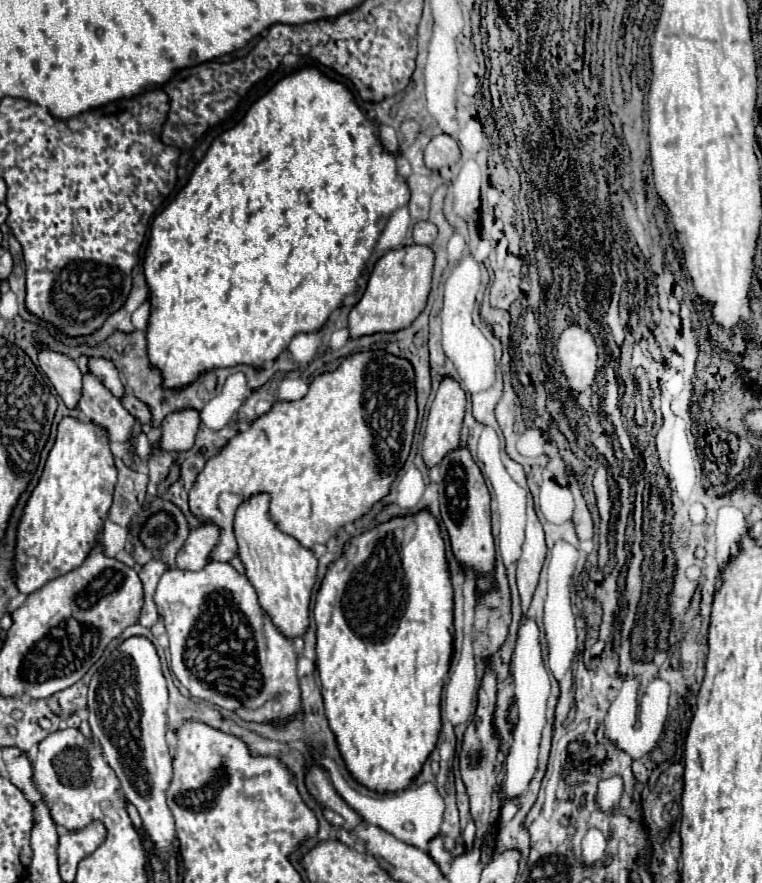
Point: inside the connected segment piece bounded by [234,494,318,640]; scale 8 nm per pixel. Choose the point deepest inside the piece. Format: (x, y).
(283, 572)

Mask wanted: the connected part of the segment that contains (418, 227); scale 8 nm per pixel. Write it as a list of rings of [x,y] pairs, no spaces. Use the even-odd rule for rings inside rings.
[[[418,222],[414,224],[414,230],[412,230],[414,244],[422,244],[422,246],[430,246],[436,240],[436,234],[438,234],[438,228],[432,222]]]

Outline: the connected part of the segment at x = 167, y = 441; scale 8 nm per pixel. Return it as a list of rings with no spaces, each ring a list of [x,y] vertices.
[[[182,410],[168,414],[162,420],[160,448],[166,452],[186,452],[194,446],[196,432],[200,428],[200,414],[196,410]]]

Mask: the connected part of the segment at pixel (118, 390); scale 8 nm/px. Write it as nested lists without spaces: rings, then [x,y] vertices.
[[[90,358],[90,372],[92,372],[116,398],[122,398],[122,394],[126,394],[124,382],[122,382],[116,366],[114,366],[110,360]]]

